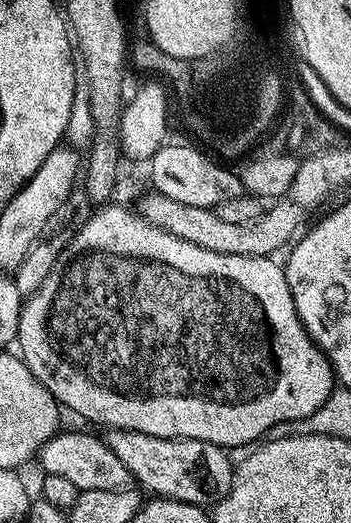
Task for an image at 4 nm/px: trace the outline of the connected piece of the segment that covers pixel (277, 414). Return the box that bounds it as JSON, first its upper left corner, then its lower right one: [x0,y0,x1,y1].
[16,206,335,449]

